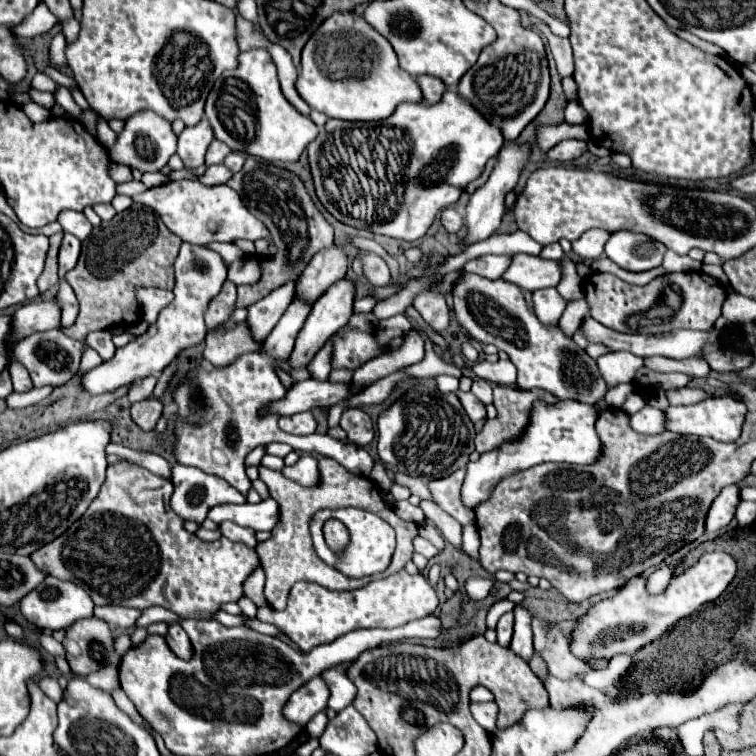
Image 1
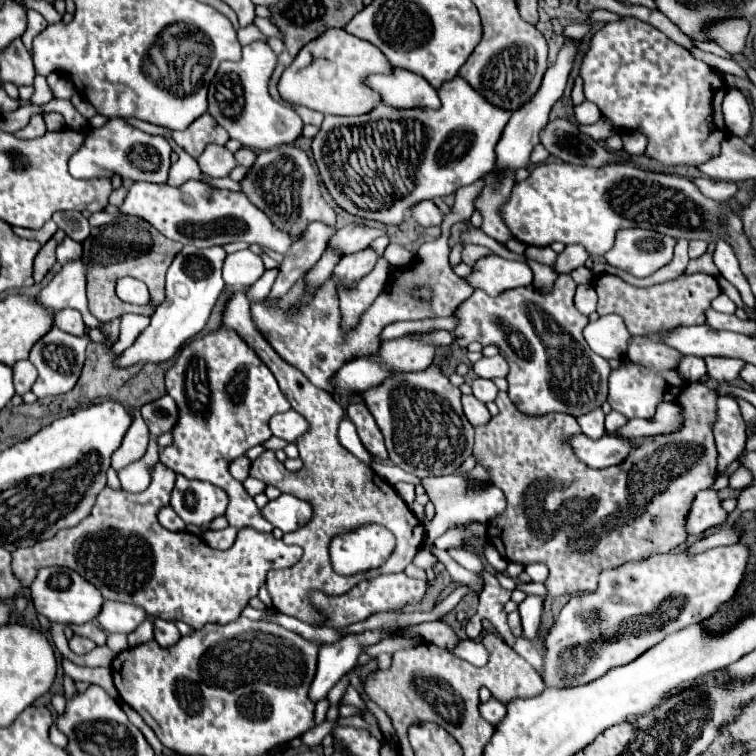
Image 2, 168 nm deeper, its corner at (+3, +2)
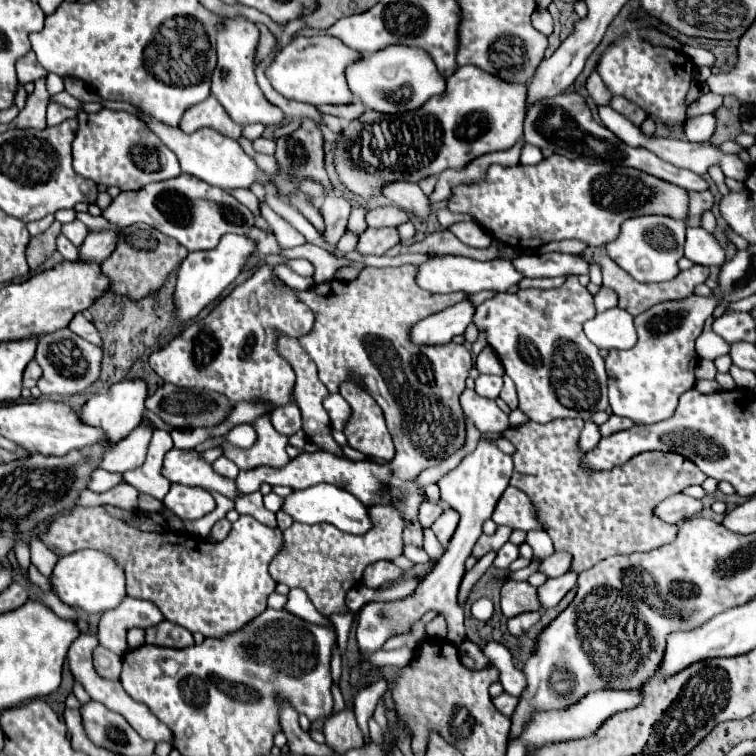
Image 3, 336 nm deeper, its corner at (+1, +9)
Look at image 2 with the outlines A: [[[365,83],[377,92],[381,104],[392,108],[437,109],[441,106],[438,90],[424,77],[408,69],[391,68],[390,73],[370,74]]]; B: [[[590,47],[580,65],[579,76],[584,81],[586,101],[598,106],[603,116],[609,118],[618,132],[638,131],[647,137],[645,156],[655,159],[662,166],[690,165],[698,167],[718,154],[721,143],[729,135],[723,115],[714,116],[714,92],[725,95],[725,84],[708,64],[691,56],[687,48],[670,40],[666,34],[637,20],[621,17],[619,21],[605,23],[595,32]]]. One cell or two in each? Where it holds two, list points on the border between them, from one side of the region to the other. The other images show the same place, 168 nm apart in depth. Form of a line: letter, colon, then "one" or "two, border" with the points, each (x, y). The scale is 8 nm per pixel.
A: one
B: one

